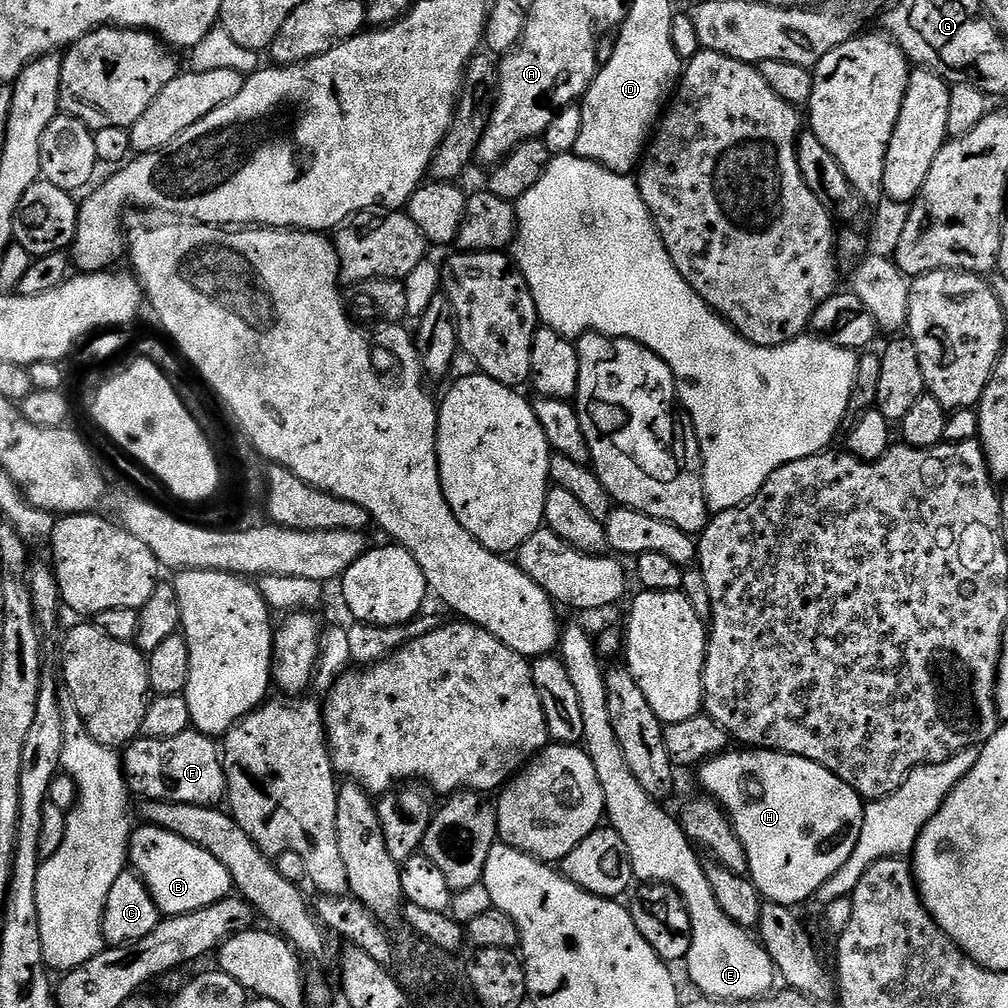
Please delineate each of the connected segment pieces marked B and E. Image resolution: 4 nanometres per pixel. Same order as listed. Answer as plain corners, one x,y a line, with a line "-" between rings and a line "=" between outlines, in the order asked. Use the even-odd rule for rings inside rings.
140,827
133,831
129,839
128,858
136,875
144,881
158,910
165,917
190,914
233,895
234,885
230,870
226,870
226,866
222,866
222,862
218,862
214,854
206,854
202,846
186,842
186,838
170,834
170,830
=
572,624
563,629
560,633
560,642
558,645
558,655
563,660
566,666
566,674
570,674
570,682
574,685
574,691
578,694
578,702
582,709
582,734
584,739
582,741
582,747
587,752
590,762
594,762
594,774
598,774
598,782
602,786
602,798
604,799
604,815
607,823
609,824
611,831
618,833
622,838
622,842
626,842
626,850
630,854
630,866
632,867
632,875
637,881
644,884
665,884
670,886
674,891
682,898
682,902
686,906
686,914
690,914
690,926
692,927
692,941
690,942
690,950
688,951
688,958
686,961
686,967
688,967
688,976
692,979
692,984
697,988
697,993
703,994
705,997
713,1000
759,1000
771,993
778,984
778,973
774,962
770,958
770,954
764,949
763,944
749,929
738,926
730,918
726,918
726,914
722,914
722,906
718,906
718,898
714,898
714,889
710,887
710,878
706,878
706,864
705,861
700,861
701,853
697,851
688,835
682,830
679,819
675,815
672,816
667,812
667,807
661,806
654,798
650,798
650,794
646,794
646,790
642,790
642,785
638,783
638,778
634,778
634,774
630,771
630,765
626,763
626,757
622,754
622,746
618,743
618,734
614,734
614,722
610,722
610,702
606,698
606,682
604,681
605,669
600,668
602,663
602,657
599,652
596,651
596,645
593,637
588,637
588,632
584,628
579,628
578,625

